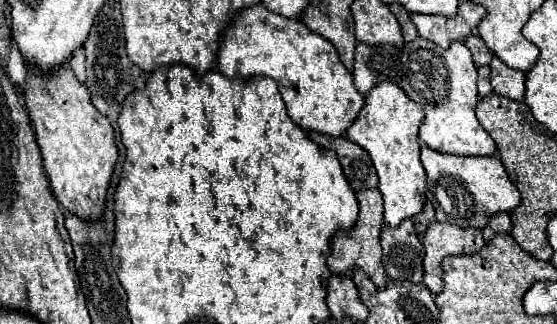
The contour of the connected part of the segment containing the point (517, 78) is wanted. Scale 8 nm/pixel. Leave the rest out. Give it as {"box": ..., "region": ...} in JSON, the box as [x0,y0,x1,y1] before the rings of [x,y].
{"box":[491,56,525,100],"region":[[[493,56],[491,64],[491,86],[497,94],[511,98],[511,100],[523,100],[523,90],[525,90],[525,72],[513,70],[505,66],[497,56]]]}

